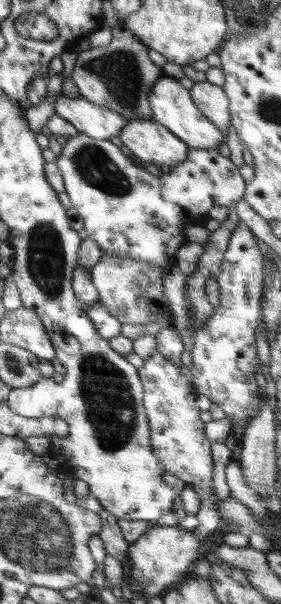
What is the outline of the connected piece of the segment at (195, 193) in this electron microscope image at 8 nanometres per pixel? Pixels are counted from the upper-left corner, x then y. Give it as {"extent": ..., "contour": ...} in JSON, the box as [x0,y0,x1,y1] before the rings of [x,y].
{"extent":[55,133,246,269],"contour":[[[78,133],[67,139],[62,153],[55,160],[63,176],[65,193],[84,223],[88,238],[95,241],[103,253],[126,256],[134,261],[143,261],[164,269],[174,262],[176,251],[186,244],[186,225],[202,223],[214,206],[232,206],[243,198],[246,181],[225,149],[190,148],[187,157],[178,166],[162,175],[154,175],[136,164],[120,151],[109,139],[100,140]]]}

